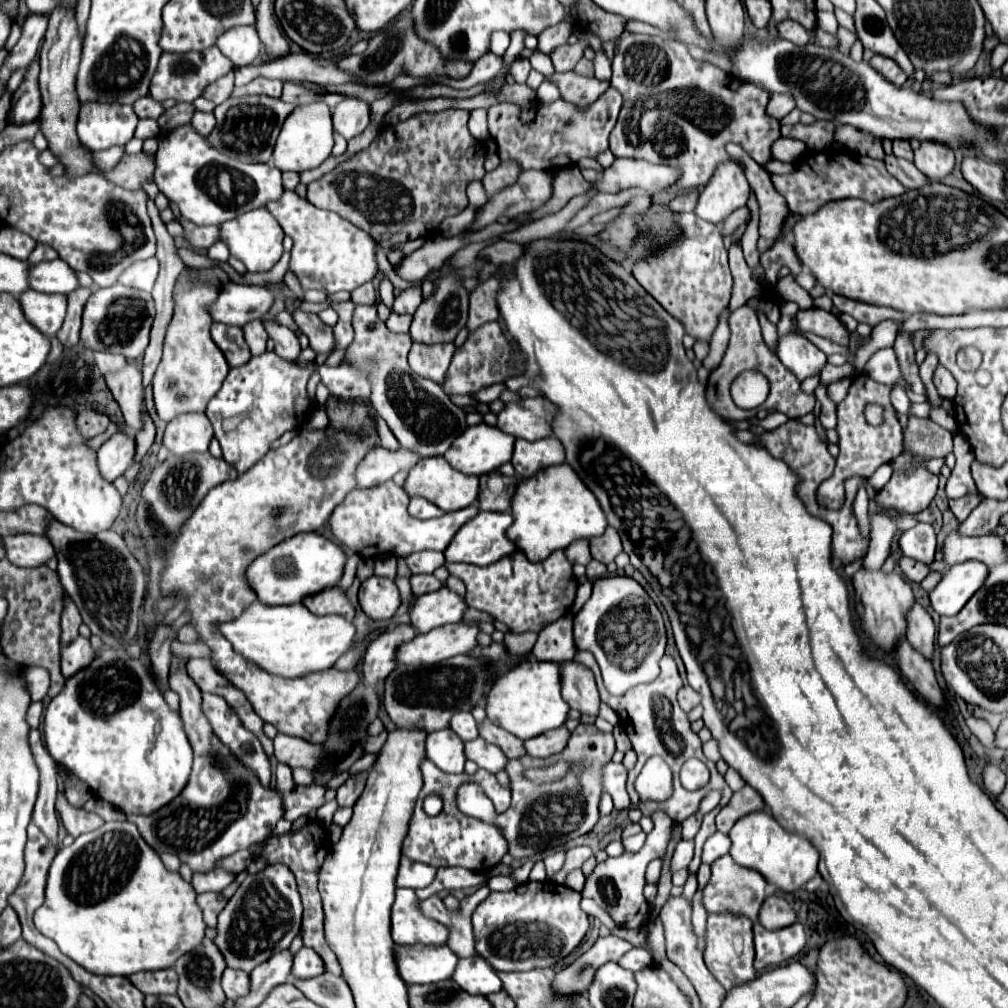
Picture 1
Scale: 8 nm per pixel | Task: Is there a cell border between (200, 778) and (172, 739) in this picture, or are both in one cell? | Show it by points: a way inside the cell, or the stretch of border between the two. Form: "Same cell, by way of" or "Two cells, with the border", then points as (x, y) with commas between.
Two cells, with the border (129, 815), (150, 815), (155, 813), (155, 811), (168, 805), (177, 797), (189, 780), (194, 763), (194, 753), (187, 739), (179, 710)

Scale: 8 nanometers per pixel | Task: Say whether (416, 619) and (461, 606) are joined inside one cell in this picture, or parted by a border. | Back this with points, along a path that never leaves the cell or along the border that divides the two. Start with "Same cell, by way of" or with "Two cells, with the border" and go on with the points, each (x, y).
Same cell, by way of (445, 612), (458, 608)

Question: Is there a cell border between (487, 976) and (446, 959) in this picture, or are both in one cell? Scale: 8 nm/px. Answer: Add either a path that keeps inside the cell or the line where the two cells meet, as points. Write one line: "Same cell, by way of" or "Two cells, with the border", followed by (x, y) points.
Two cells, with the border (453, 978), (453, 975), (456, 974), (457, 965), (459, 964), (460, 958)

